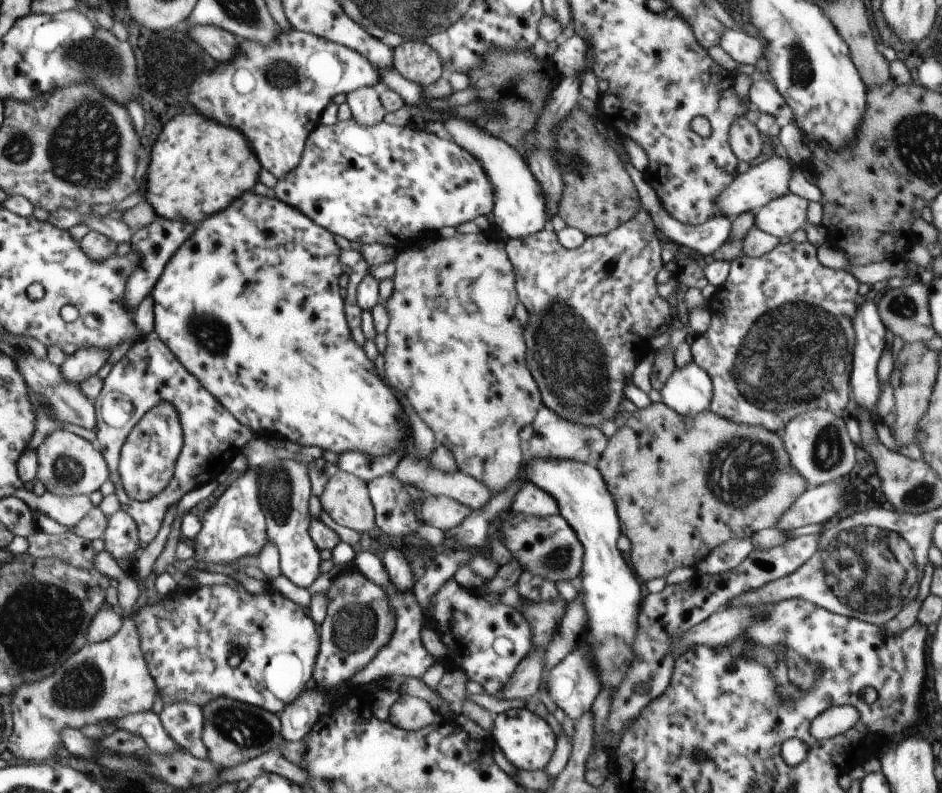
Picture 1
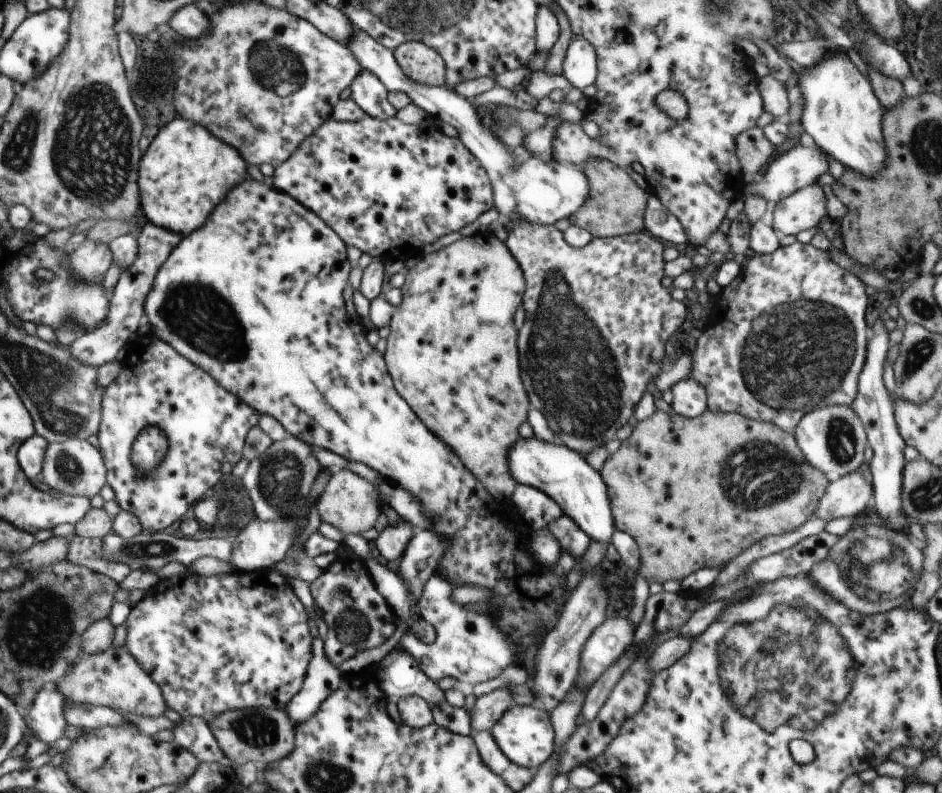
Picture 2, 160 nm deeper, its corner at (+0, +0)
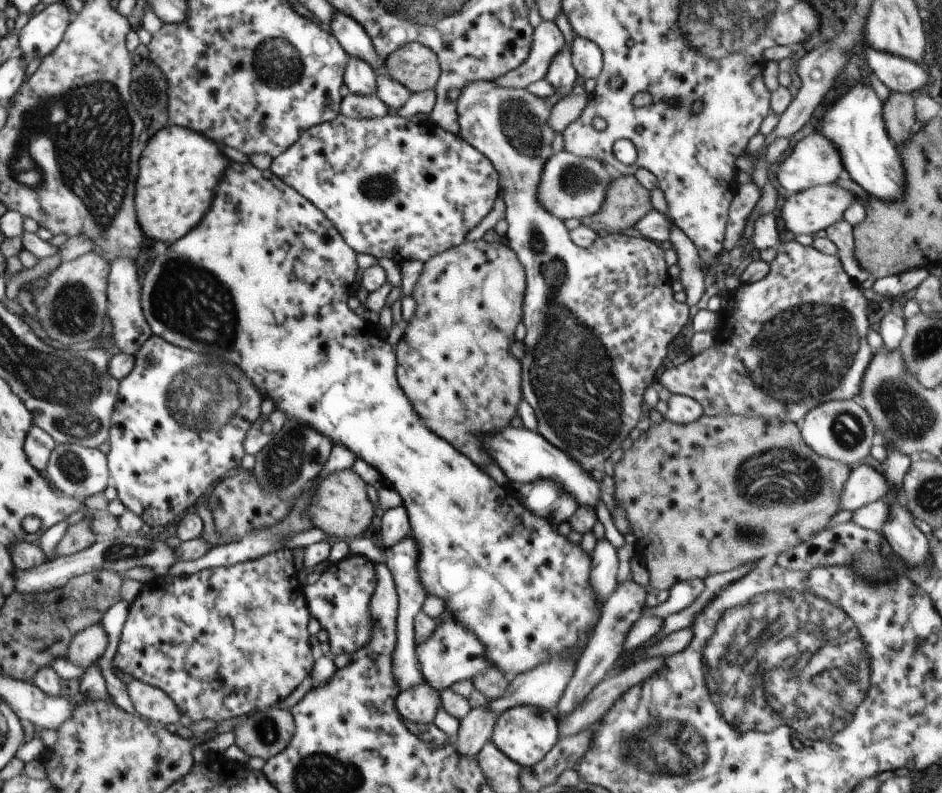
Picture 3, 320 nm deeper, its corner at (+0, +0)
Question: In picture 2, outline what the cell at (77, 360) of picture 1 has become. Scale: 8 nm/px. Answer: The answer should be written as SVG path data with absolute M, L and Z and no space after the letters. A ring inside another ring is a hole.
M143 222L140 233L136 236L139 246L137 259L131 267L121 272L113 293L110 294L112 297L110 312L96 330L92 330L90 333L84 332L74 344L69 346L70 352L77 359L98 368L113 361L118 356L120 349L127 344L134 333L138 332L139 325L145 320L144 301L150 292L154 277L172 249L182 238L183 236L165 228L153 225L150 222Z

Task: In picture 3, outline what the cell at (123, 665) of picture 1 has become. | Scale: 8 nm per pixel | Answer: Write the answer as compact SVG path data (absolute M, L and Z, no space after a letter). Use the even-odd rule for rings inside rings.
M133 678L127 684L127 689L136 712L144 718L164 726L176 724L180 720L176 702L171 695L164 694L160 687L147 685Z

